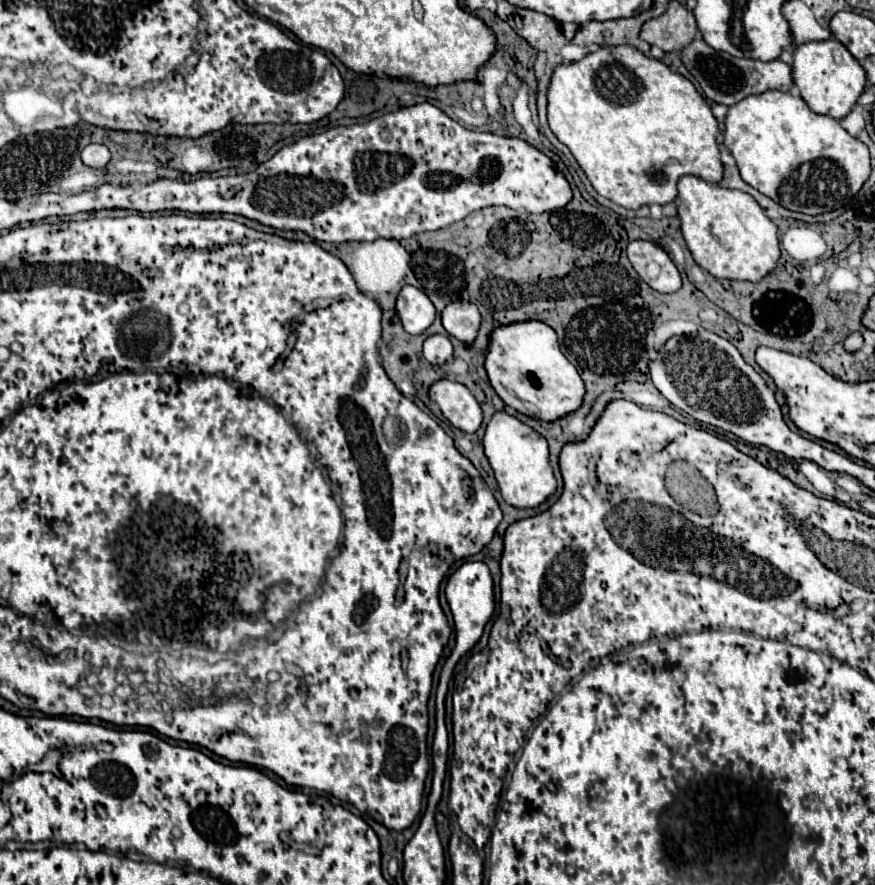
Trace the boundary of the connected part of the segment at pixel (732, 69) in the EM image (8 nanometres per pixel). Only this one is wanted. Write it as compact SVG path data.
M697 35L687 47L681 49L681 61L699 83L705 97L727 107L739 103L743 97L749 97L749 95L759 95L769 89L789 91L793 87L793 75L787 63L779 59L771 63L763 63L759 59L739 59L739 57L727 55L725 51L715 51L703 41L701 35Z

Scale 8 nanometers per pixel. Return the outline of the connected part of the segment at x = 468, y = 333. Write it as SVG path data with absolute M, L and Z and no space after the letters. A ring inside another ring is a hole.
M455 301L445 307L441 313L443 327L447 333L465 345L471 345L477 339L479 327L481 327L481 315L479 309L469 301Z

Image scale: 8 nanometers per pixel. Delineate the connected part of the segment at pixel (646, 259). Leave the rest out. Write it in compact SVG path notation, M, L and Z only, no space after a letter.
M631 241L627 255L639 277L659 293L673 293L681 287L681 277L669 255L651 241Z

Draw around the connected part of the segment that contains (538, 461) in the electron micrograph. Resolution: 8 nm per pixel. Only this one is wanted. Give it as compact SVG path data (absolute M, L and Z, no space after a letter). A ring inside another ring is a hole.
M495 413L485 431L485 455L495 471L503 499L517 509L537 509L555 491L557 481L549 463L549 447L545 437L507 413Z

